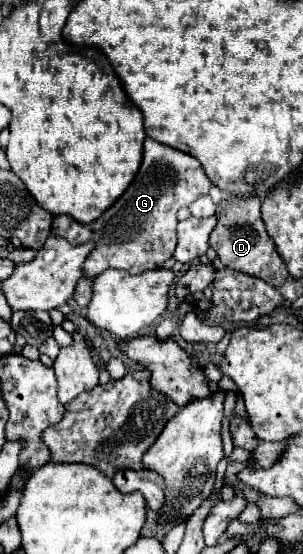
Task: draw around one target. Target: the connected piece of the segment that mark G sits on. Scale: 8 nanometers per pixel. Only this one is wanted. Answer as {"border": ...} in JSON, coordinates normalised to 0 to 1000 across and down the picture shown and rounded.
{"border":[[[482,249],[469,300],[409,354],[396,354],[396,361],[297,408],[264,408],[264,401],[224,390],[178,390],[172,419],[224,433],[238,444],[284,437],[317,440],[271,480],[277,502],[290,505],[310,505],[356,484],[416,487],[429,495],[515,487],[574,458],[587,404],[581,383],[601,372],[627,372],[660,354],[680,354],[693,336],[700,332],[647,285]]]}

